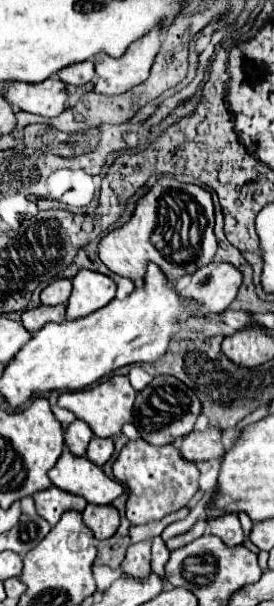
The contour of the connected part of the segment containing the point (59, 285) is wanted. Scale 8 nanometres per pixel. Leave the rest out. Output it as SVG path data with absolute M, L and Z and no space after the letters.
M57 279L41 291L41 303L43 305L61 305L61 303L67 303L69 295L71 295L71 281Z

